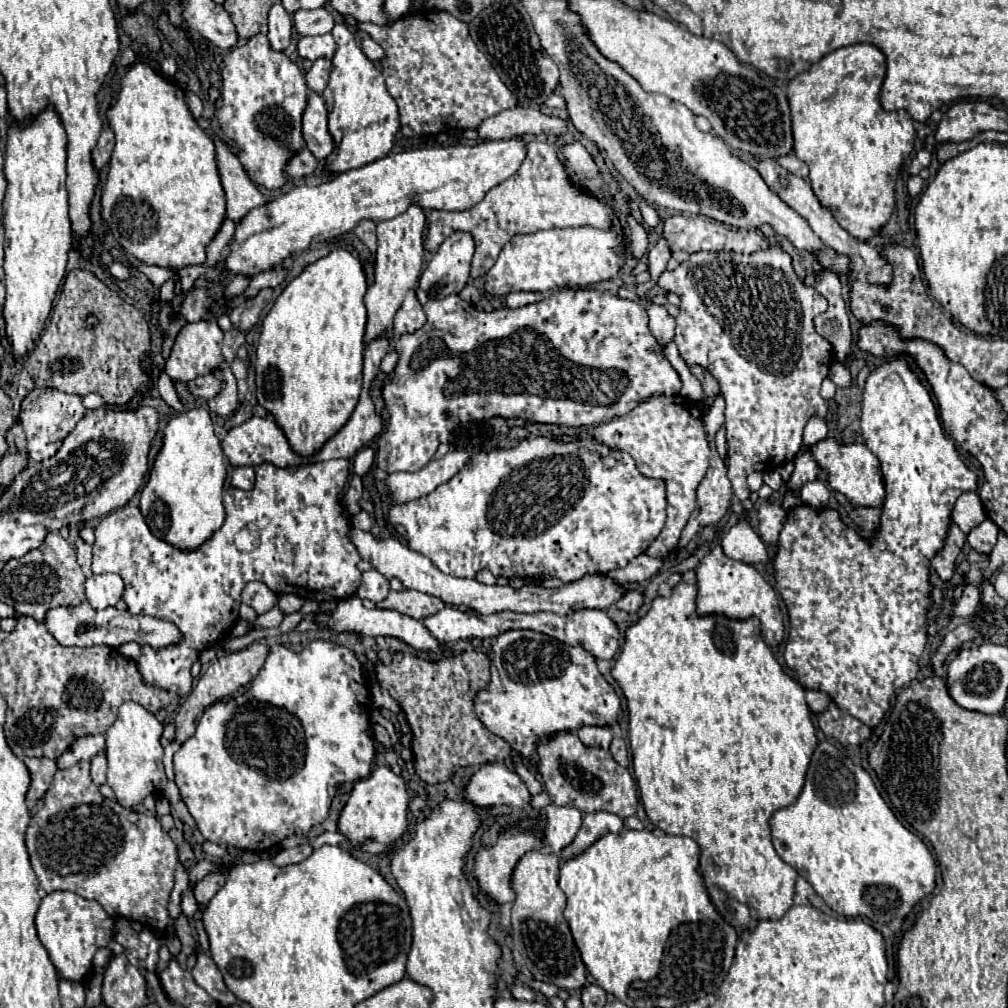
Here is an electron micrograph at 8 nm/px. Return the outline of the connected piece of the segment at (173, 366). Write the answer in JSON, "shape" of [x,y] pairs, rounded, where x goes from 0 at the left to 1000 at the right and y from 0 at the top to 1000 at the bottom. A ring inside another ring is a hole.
{"shape":[[[203,316],[197,320],[186,320],[180,324],[180,328],[176,330],[176,336],[172,340],[170,352],[164,358],[164,370],[178,380],[189,380],[191,376],[211,370],[219,360],[221,360],[221,352],[219,352],[219,338],[221,338],[221,328],[217,326],[215,318]]]}

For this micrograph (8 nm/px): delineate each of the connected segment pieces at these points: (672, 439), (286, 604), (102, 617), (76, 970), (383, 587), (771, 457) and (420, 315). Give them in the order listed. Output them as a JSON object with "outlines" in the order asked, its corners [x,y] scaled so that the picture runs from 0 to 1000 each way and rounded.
{"outlines":[[[[648,392],[644,398],[632,402],[626,410],[610,414],[594,424],[586,424],[584,432],[604,441],[606,445],[626,449],[626,453],[630,453],[632,457],[632,465],[640,473],[654,473],[662,477],[662,519],[654,533],[646,539],[644,551],[658,555],[664,553],[672,545],[674,531],[684,517],[686,507],[689,505],[689,487],[703,461],[703,439],[691,400],[684,396],[680,398],[678,394],[674,394],[672,398],[668,394]]],[[[279,590],[275,602],[277,602],[277,606],[281,610],[287,610],[287,608],[293,608],[293,606],[297,606],[301,602],[301,594],[295,592],[295,590]]],[[[86,596],[70,602],[55,602],[49,604],[45,610],[47,626],[57,634],[63,642],[88,642],[88,640],[106,640],[106,642],[120,642],[122,638],[134,636],[138,640],[148,640],[150,644],[158,646],[182,636],[182,628],[178,622],[166,614],[156,614],[148,610],[130,610],[128,606],[116,606],[114,602],[106,602],[102,606],[92,604]]],[[[53,884],[43,890],[35,908],[37,930],[49,945],[61,971],[86,975],[92,965],[92,949],[98,939],[106,939],[112,932],[112,912],[96,894],[82,892],[70,884]]],[[[368,564],[360,568],[358,580],[354,584],[354,592],[358,594],[368,594],[370,598],[376,598],[384,592],[386,588],[386,574],[382,574],[376,566]]],[[[773,243],[743,253],[743,261],[735,261],[733,253],[723,249],[693,249],[670,269],[656,271],[652,283],[660,289],[672,291],[676,297],[676,311],[670,324],[670,340],[676,354],[684,364],[689,360],[699,364],[715,382],[715,390],[721,398],[721,471],[729,493],[737,497],[745,489],[741,487],[741,471],[747,467],[759,469],[789,455],[803,414],[820,412],[822,398],[813,392],[813,386],[826,358],[826,344],[807,322],[807,316],[820,307],[820,297],[789,273],[785,255]]],[[[408,287],[392,313],[392,332],[410,330],[418,326],[420,322],[422,322],[422,311],[420,311],[418,301],[412,295],[412,289]]]]}

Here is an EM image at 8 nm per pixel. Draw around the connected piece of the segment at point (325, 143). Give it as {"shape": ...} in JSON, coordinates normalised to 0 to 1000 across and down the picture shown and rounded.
{"shape":[[[307,90],[305,106],[301,110],[301,138],[305,148],[320,160],[330,150],[330,136],[324,130],[324,108],[318,94]]]}

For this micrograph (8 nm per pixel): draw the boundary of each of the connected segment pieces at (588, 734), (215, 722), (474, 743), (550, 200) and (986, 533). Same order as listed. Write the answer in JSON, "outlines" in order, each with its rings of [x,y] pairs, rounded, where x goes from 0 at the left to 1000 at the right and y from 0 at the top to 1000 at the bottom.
{"outlines":[[[[576,721],[572,729],[578,735],[578,739],[596,741],[596,743],[602,743],[608,731],[606,721]]],[[[311,636],[299,648],[291,648],[283,642],[275,642],[273,646],[267,648],[257,670],[251,674],[249,682],[241,689],[237,689],[233,695],[215,695],[213,699],[209,699],[197,713],[193,729],[188,731],[172,751],[174,777],[180,783],[180,791],[182,791],[184,799],[188,801],[188,807],[195,814],[195,820],[201,826],[201,830],[205,834],[217,836],[217,838],[223,836],[223,838],[231,838],[231,840],[245,842],[245,844],[263,844],[287,828],[301,828],[311,818],[320,816],[326,809],[326,799],[332,791],[334,777],[362,773],[362,771],[366,771],[368,761],[370,761],[372,741],[370,741],[368,717],[366,717],[366,699],[368,697],[366,697],[366,686],[360,678],[362,676],[358,670],[358,660],[350,646],[346,646],[338,640],[326,638],[326,636]]],[[[394,646],[394,648],[390,648],[390,656],[386,660],[374,659],[372,663],[378,682],[382,682],[386,686],[386,689],[402,705],[402,711],[410,725],[408,743],[410,743],[410,751],[412,751],[414,769],[426,779],[443,775],[457,761],[501,756],[508,750],[508,743],[503,739],[503,735],[499,735],[497,731],[483,725],[481,719],[477,719],[477,715],[473,715],[473,711],[469,707],[469,691],[485,676],[485,652],[477,646],[473,646],[473,654],[467,654],[467,652],[463,652],[465,648],[471,648],[471,646],[459,646],[455,650],[447,650],[439,656],[426,656],[426,654],[412,652],[408,648]]],[[[525,140],[521,144],[523,156],[509,176],[499,180],[497,184],[489,186],[479,199],[475,199],[469,207],[463,209],[428,209],[426,213],[426,225],[424,225],[424,237],[422,247],[432,251],[436,243],[451,229],[467,231],[471,237],[471,255],[469,255],[469,267],[467,275],[479,275],[489,261],[493,259],[495,249],[499,243],[515,231],[531,231],[535,227],[549,227],[549,225],[592,225],[592,227],[606,227],[606,207],[588,191],[582,191],[580,188],[572,186],[563,170],[557,158],[553,156],[553,150],[539,140]]],[[[977,515],[973,521],[969,521],[967,525],[963,525],[963,529],[959,531],[959,539],[963,541],[963,545],[967,545],[973,551],[981,551],[987,537],[989,537],[989,521],[985,521],[985,517]]]]}

